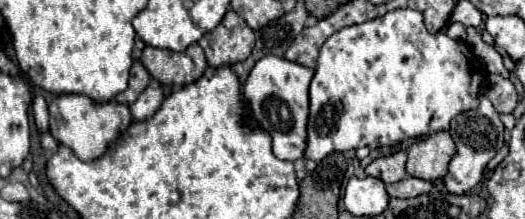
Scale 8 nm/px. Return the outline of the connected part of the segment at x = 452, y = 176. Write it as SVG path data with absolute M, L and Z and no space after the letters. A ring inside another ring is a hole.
M479 95L477 101L479 105L475 109L469 109L457 115L449 127L449 133L457 145L457 153L449 161L449 169L447 169L447 175L443 177L443 185L449 193L455 193L455 195L463 195L471 187L475 187L483 179L483 171L489 159L493 159L497 149L503 147L503 123L499 119L499 113L495 111L495 107L485 95Z

